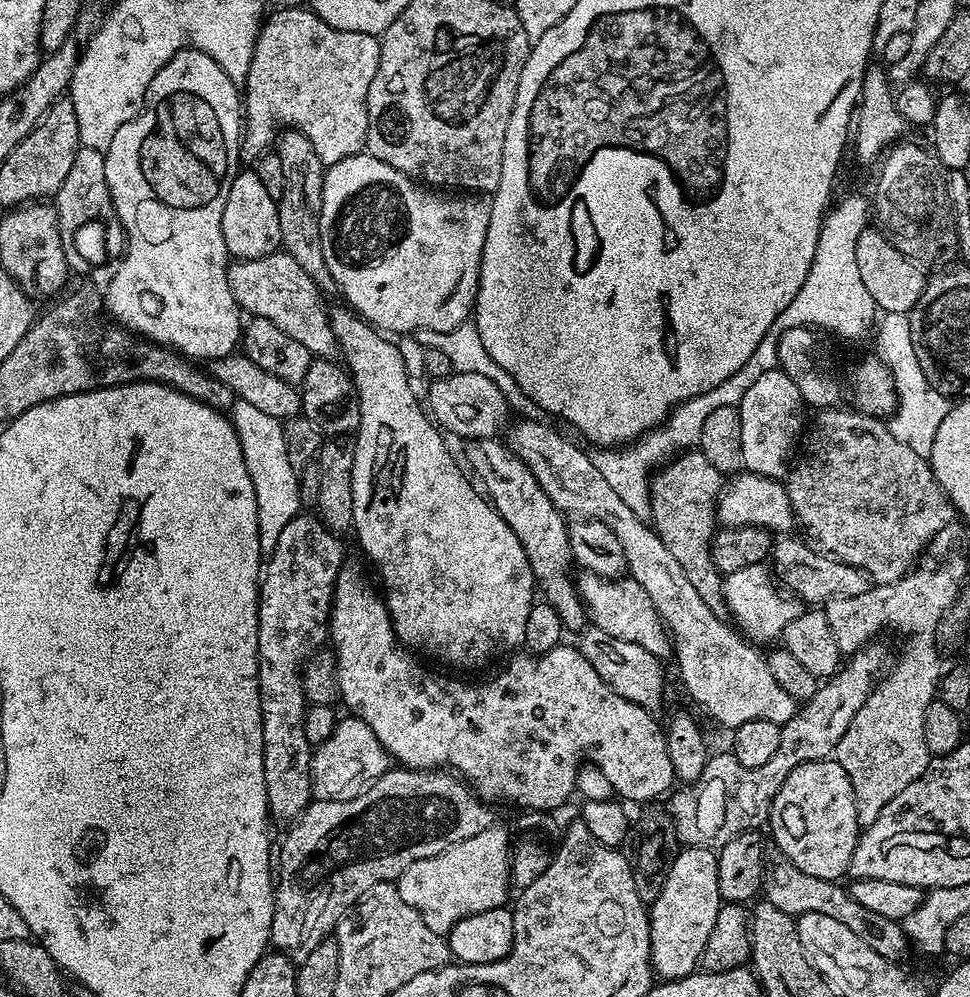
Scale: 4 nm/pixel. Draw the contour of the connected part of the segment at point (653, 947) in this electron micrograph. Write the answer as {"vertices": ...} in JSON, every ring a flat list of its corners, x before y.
{"vertices":[[681,847,666,878,666,886,662,886,662,894,658,894,658,898,650,906,648,918,650,950,652,951,652,970,657,977,664,980,681,980,684,976,697,971,701,963,704,947,710,938,710,930,714,930,714,918,718,918,718,910,722,903,718,890,716,857,717,853,710,848]]}

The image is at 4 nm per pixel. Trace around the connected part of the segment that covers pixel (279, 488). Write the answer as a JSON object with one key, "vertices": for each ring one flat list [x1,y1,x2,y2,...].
{"vertices":[[237,399,232,404,230,419,239,435,239,444,242,446,247,473,250,474,250,480,255,485,260,553,267,558,274,552,274,546,277,545,283,527,301,511,300,480,297,471,288,462,283,423,280,420,263,413,262,410,251,405,250,402,246,402,245,399]]}

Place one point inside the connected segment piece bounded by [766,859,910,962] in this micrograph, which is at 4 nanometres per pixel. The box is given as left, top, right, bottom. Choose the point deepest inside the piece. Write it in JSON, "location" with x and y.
{"location":[794,893]}

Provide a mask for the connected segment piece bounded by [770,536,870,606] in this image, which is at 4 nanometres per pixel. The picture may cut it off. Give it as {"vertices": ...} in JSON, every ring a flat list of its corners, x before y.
{"vertices":[[795,536,779,537,774,543,770,555,770,562,773,562,773,569,793,595,796,595,807,605,818,606,831,599,841,596,853,597,862,594,870,586,870,579,867,573,858,568,839,561,837,558,814,551,803,539,796,539]]}

